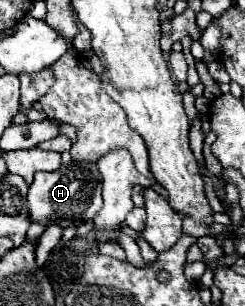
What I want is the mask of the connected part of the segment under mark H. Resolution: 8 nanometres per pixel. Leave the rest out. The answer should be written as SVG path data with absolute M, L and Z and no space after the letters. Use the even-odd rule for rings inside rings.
M70 163L62 165L54 173L38 173L34 175L34 183L28 189L28 215L30 223L38 223L42 227L58 225L62 229L66 227L78 227L84 221L98 215L102 209L102 191L96 163ZM64 169L64 173L60 171Z

